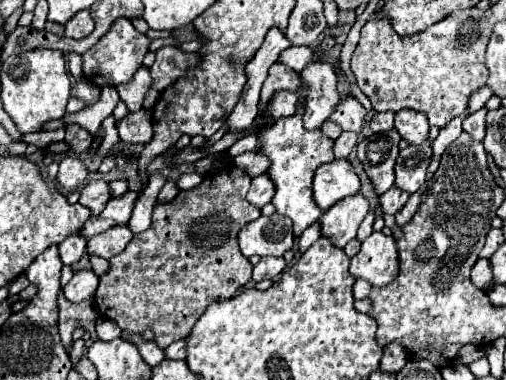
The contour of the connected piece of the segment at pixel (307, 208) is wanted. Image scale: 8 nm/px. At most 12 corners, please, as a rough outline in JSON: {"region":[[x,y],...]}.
{"region":[[304,105],[254,133],[272,203],[294,235],[320,219],[312,175],[334,141],[304,129]]}

